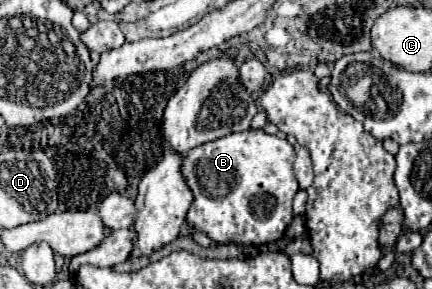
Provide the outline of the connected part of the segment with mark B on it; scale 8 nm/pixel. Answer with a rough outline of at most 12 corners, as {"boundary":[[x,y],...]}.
{"boundary":[[263,129],[187,151],[187,227],[277,241],[299,191],[293,145]]}

